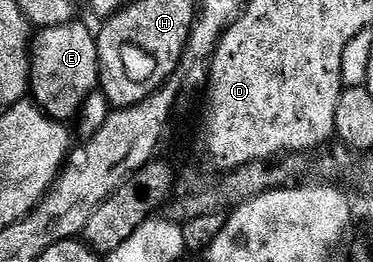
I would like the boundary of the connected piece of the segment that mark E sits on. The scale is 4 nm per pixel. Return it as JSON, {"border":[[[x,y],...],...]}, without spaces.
{"border":[[[73,22],[39,29],[30,44],[30,96],[51,120],[69,122],[80,112],[84,99],[102,84],[97,33]]]}

